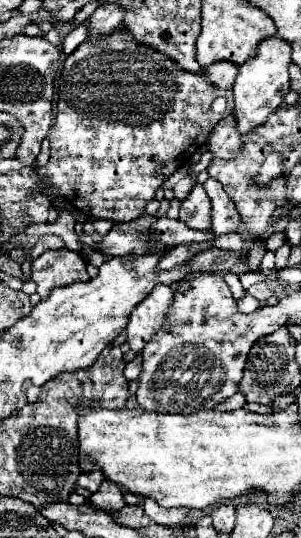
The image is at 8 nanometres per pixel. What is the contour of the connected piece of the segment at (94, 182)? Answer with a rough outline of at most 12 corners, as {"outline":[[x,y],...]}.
{"outline":[[125,29],[65,59],[39,179],[133,221],[229,93]]}

